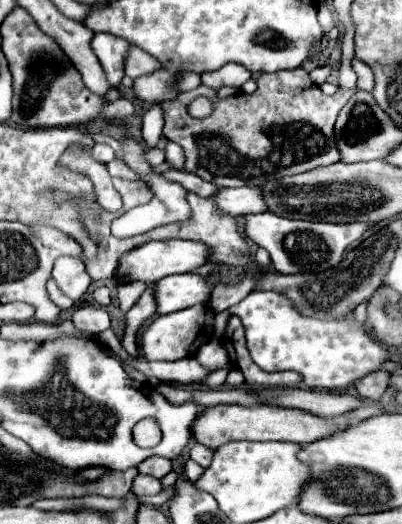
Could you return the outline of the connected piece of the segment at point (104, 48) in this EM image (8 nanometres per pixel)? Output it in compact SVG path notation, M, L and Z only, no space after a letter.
M96 32L90 42L90 48L100 60L110 86L116 88L124 76L124 54L128 50L128 42L106 32Z

